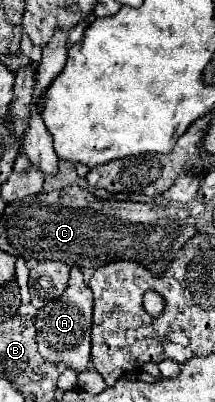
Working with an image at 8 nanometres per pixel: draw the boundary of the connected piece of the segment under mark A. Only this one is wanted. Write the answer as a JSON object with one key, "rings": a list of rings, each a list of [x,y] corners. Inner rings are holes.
{"rings":[[[73,267],[65,295],[61,295],[61,299],[55,299],[53,303],[47,303],[45,307],[39,309],[37,345],[39,345],[41,357],[55,365],[63,363],[65,367],[71,367],[77,373],[85,371],[91,361],[91,313],[93,313],[91,291],[83,281],[83,273],[77,267]]]}

